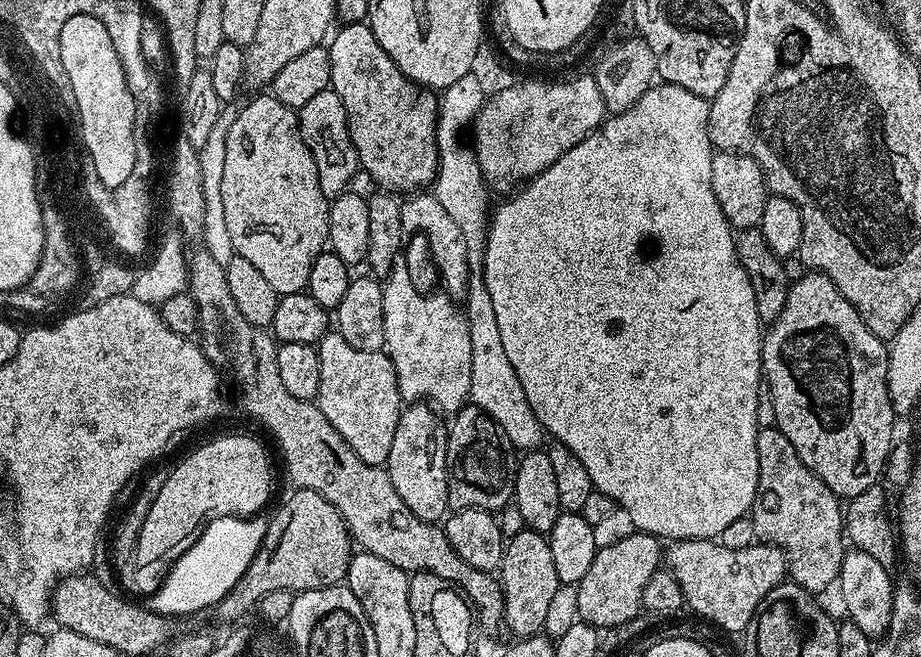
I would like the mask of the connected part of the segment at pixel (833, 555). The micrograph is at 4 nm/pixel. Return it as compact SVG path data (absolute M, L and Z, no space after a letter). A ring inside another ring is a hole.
M775 426L761 427L758 434L758 490L750 515L757 537L765 544L784 550L791 583L813 594L821 594L837 583L846 553L845 513L842 511L841 497L834 495L830 486L826 486L822 478L805 466L802 458L798 458L798 450L790 446L790 438L786 438L786 434Z

